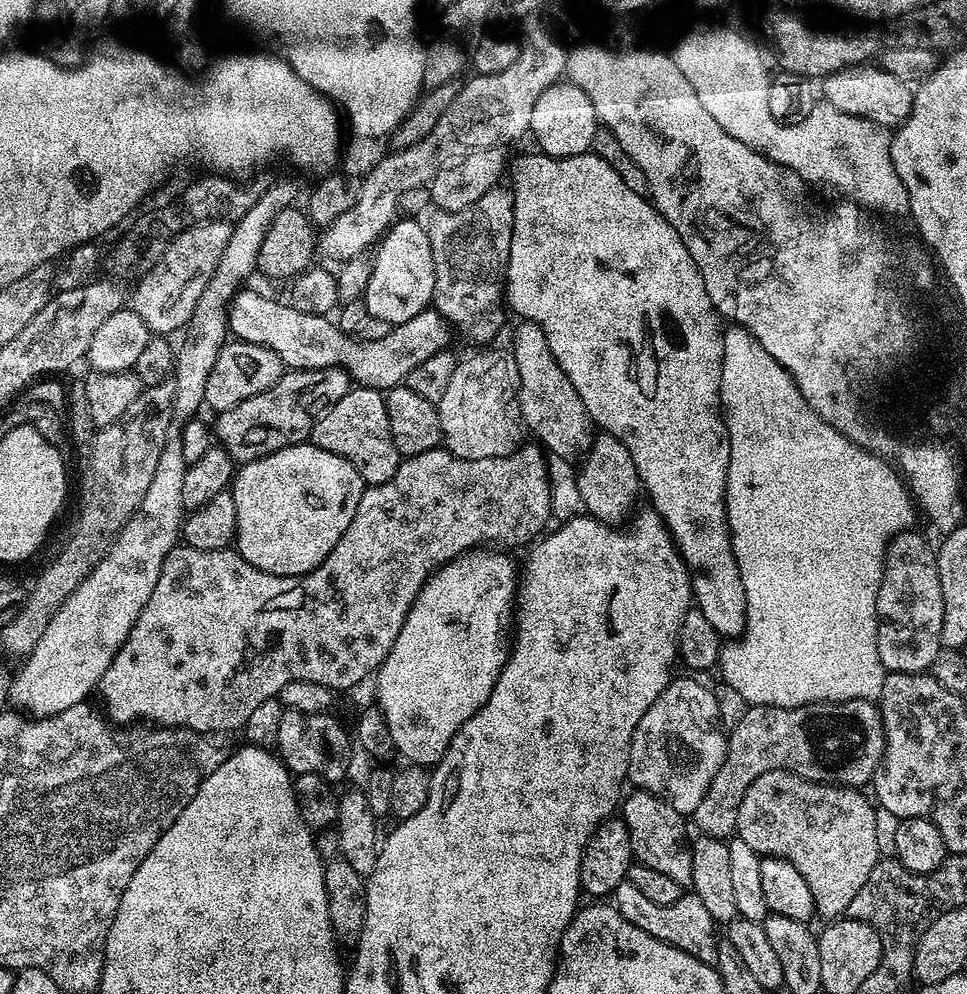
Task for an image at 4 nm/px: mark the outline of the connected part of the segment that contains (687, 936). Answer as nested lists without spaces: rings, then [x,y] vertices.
[[[626,878],[615,890],[614,906],[622,914],[622,918],[626,918],[626,922],[634,922],[638,930],[646,930],[646,934],[654,934],[654,938],[672,944],[683,952],[689,952],[702,962],[715,965],[718,958],[718,924],[712,920],[702,899],[695,894],[681,894],[678,902],[669,904],[650,902],[650,898],[646,898],[646,894],[642,894],[642,890],[638,890],[638,886],[634,886]]]

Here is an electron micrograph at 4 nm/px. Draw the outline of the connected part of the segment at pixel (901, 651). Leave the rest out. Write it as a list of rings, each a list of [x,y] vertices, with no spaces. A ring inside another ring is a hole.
[[[916,530],[900,532],[893,536],[888,544],[888,553],[884,556],[884,577],[878,586],[878,602],[876,603],[876,641],[878,642],[878,658],[882,662],[885,673],[889,672],[923,672],[931,669],[934,658],[938,658],[941,650],[940,639],[942,638],[942,618],[944,617],[944,603],[942,602],[942,578],[938,578],[938,562],[936,561],[937,549],[928,545],[924,536],[919,536]]]

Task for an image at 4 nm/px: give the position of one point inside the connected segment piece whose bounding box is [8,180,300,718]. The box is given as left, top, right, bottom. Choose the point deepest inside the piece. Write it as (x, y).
(87, 631)

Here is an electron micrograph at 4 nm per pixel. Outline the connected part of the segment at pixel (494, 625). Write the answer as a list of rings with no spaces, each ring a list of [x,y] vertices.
[[[469,550],[467,552],[462,553],[460,556],[455,556],[454,559],[448,564],[442,564],[439,568],[436,569],[435,572],[429,575],[429,578],[426,583],[423,584],[420,588],[420,593],[416,595],[414,598],[414,602],[410,606],[408,613],[406,614],[404,621],[402,622],[402,628],[398,630],[398,636],[394,638],[394,646],[390,646],[390,650],[388,651],[388,657],[382,661],[378,671],[375,673],[374,681],[376,680],[376,700],[375,703],[378,705],[380,714],[383,716],[384,721],[388,723],[388,729],[390,730],[390,734],[396,738],[396,751],[402,757],[405,756],[405,761],[411,762],[413,764],[419,764],[421,766],[432,766],[439,761],[440,757],[443,756],[444,751],[450,746],[450,742],[454,738],[454,734],[458,734],[458,730],[460,727],[467,722],[474,713],[478,711],[480,707],[486,702],[486,698],[490,698],[490,694],[494,690],[494,686],[498,680],[498,674],[504,668],[504,662],[506,659],[506,640],[504,644],[504,627],[509,627],[510,617],[514,612],[514,597],[518,591],[518,564],[515,564],[514,561],[511,560],[510,557],[507,556],[507,551],[504,550]]]

